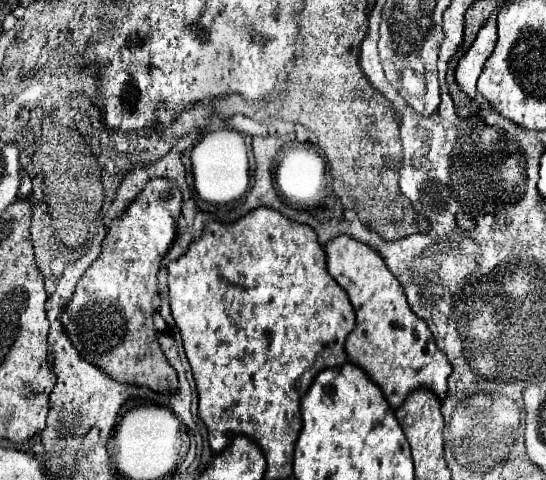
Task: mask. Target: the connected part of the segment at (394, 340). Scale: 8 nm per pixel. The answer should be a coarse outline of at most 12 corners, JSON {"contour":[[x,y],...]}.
{"contour":[[348,236],[324,250],[356,310],[348,362],[394,410],[444,400],[452,366],[380,254]]}

